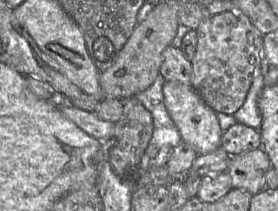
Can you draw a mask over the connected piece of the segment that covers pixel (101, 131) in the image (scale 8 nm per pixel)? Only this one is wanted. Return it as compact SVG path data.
M71 104L59 105L63 115L88 135L101 140L114 137L115 123L101 120L95 112L85 111Z

